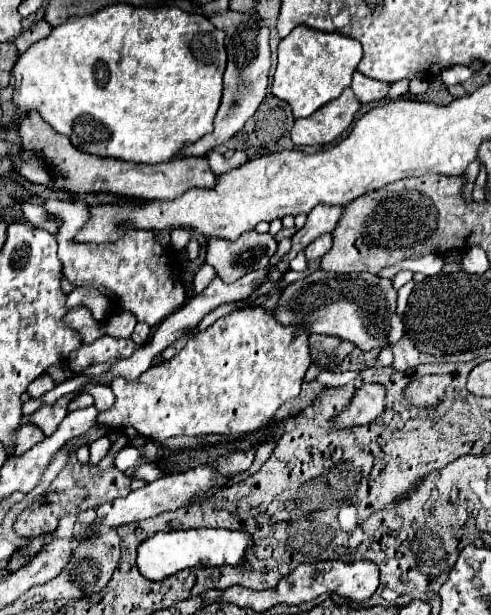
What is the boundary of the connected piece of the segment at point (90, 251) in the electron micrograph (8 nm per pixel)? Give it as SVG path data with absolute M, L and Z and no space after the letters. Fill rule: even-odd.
M45 199L43 209L59 213L63 217L63 229L57 233L59 259L63 261L65 277L75 287L91 287L95 291L99 291L101 287L113 289L119 297L117 305L121 309L131 311L137 317L137 321L145 321L151 327L161 323L175 309L183 307L187 295L183 283L179 281L179 271L169 265L169 255L157 243L153 231L127 231L127 235L115 243L75 245L71 237L75 237L79 225L87 221L87 205L83 201Z

